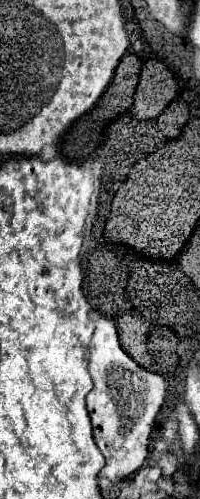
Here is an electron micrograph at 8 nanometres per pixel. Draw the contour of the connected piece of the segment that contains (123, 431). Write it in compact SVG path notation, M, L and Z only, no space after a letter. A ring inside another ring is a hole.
M98 315L96 318L88 353L88 370L94 381L94 391L88 395L88 413L92 419L96 445L106 459L106 465L100 469L98 477L118 483L142 467L148 457L148 439L154 429L156 415L164 405L166 385L158 373L142 369L124 353L118 341L116 325L108 317Z

